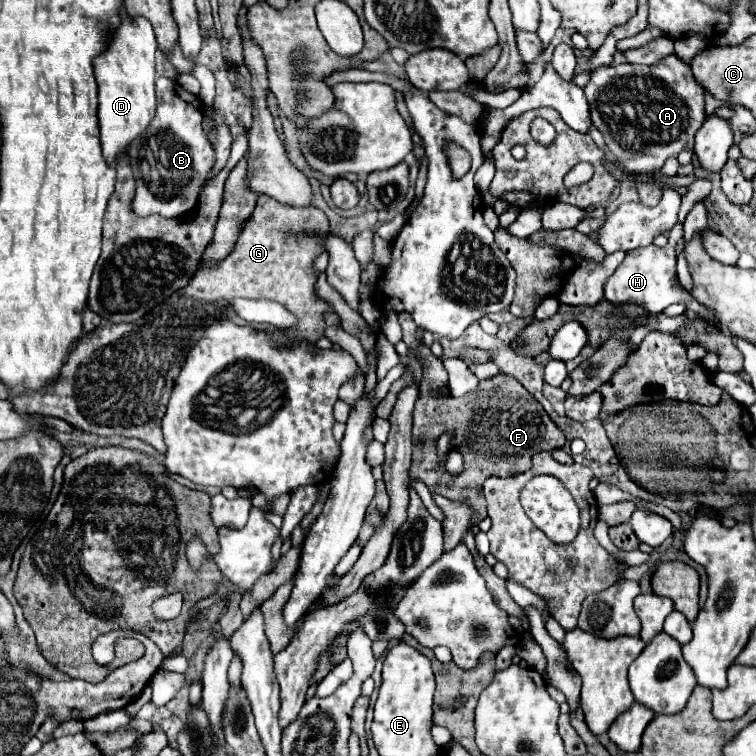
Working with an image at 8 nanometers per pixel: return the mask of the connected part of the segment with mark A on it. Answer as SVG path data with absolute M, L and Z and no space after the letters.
M676 54L666 56L658 64L620 64L602 66L590 72L590 80L584 86L584 94L590 104L590 118L594 128L604 136L604 142L618 164L630 172L658 172L668 158L678 158L682 150L694 148L694 134L702 126L704 114L704 86L694 78L690 64L680 60Z

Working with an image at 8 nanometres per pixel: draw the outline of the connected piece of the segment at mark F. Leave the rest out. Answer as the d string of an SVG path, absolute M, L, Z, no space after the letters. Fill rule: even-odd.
M400 314L400 326L402 326L402 340L414 348L416 356L424 364L424 378L420 382L420 396L414 406L414 430L412 440L416 448L416 440L420 436L428 438L428 448L424 452L412 454L412 468L410 478L422 480L432 494L434 502L442 508L446 520L444 520L444 550L452 550L464 534L472 528L472 522L478 524L482 518L486 518L486 504L482 496L482 482L488 476L512 476L516 472L524 472L530 468L530 456L534 456L540 450L554 450L562 448L566 444L564 432L552 422L552 418L546 414L542 404L516 380L504 380L504 374L498 374L494 378L488 378L488 384L480 384L476 392L470 392L468 396L454 398L454 396L434 396L434 392L444 390L446 372L442 366L442 360L436 358L430 348L416 342L416 322L410 314ZM444 430L456 430L456 436L452 440L452 446L460 444L464 448L464 476L452 480L448 472L444 472L444 460L438 462L436 456L436 438ZM442 496L446 498L442 498ZM452 500L468 500L468 502L452 502ZM476 508L476 520L472 520Z

